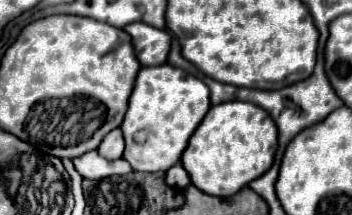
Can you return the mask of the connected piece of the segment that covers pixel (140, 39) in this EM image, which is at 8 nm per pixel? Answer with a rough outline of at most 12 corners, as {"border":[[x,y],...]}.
{"border":[[127,25],[141,65],[163,65],[171,49],[167,31]]}

